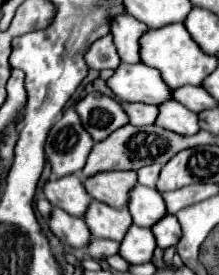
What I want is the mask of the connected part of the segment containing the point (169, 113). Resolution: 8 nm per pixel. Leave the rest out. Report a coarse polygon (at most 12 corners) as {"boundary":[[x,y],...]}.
{"boundary":[[174,99],[158,105],[156,125],[194,135],[198,115]]}

